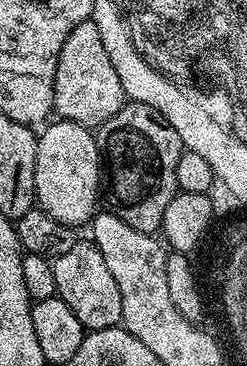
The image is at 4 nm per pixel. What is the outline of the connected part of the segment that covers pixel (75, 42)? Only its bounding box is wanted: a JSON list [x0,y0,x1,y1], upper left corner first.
[54,19,127,131]

